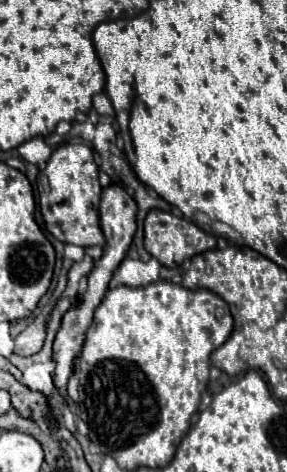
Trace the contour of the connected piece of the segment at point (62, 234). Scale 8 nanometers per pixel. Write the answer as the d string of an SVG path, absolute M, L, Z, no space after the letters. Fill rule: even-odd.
M64 143L54 149L44 175L48 177L50 191L40 195L40 211L46 229L62 243L74 243L80 247L106 245L106 237L100 229L98 203L102 187L98 183L98 165L94 161L94 151L86 143Z

